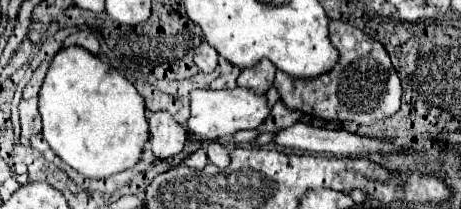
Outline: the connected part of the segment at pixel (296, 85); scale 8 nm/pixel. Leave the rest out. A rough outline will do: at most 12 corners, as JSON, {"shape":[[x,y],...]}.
{"shape":[[329,21],[337,65],[313,79],[277,71],[289,109],[369,125],[403,89],[385,47]]}

